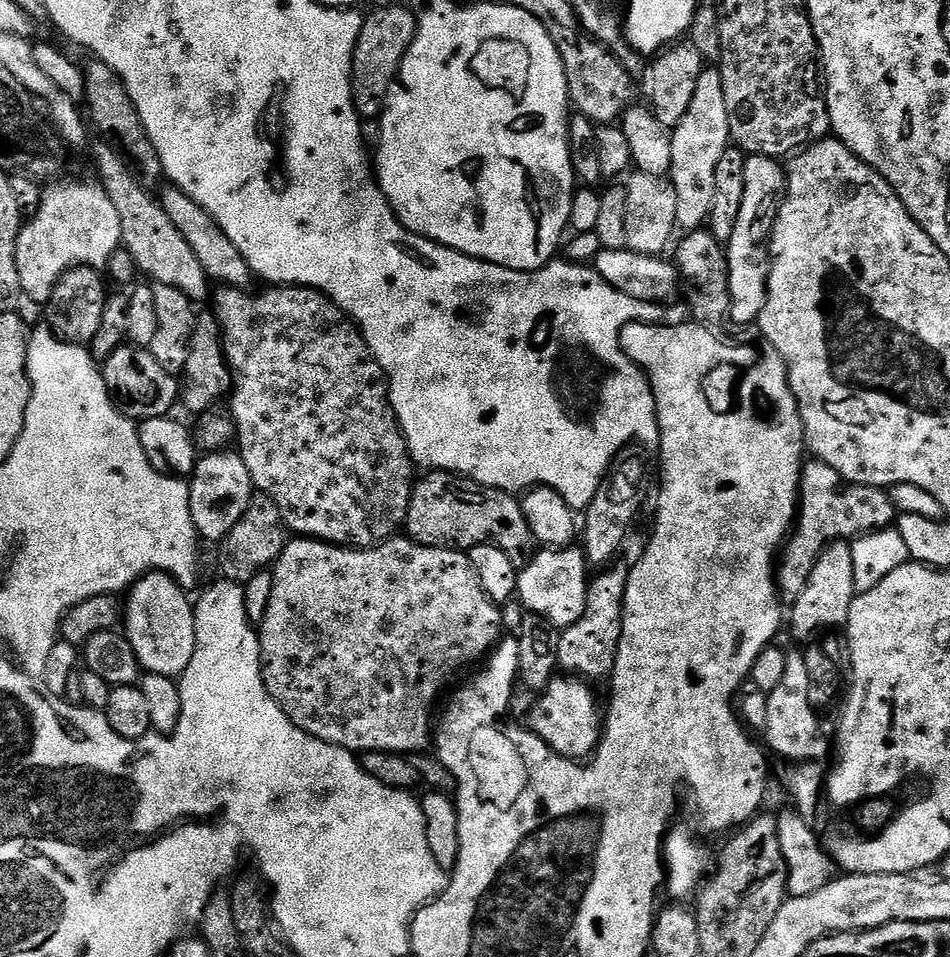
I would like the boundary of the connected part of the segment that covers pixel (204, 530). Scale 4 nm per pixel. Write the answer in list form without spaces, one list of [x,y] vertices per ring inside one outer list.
[[[221,450],[201,455],[187,483],[190,518],[193,519],[197,537],[201,541],[224,540],[226,534],[230,534],[230,530],[238,526],[242,514],[246,514],[254,499],[250,470],[246,470],[246,462],[236,450]]]

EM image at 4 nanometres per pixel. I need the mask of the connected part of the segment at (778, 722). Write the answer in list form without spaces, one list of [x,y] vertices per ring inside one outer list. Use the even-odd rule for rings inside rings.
[[[794,650],[788,652],[786,658],[786,670],[782,673],[782,680],[778,686],[774,686],[772,692],[767,693],[768,705],[766,706],[766,722],[762,729],[762,735],[768,739],[767,747],[780,755],[785,761],[823,761],[827,752],[830,752],[830,740],[824,737],[824,732],[820,729],[820,720],[816,717],[817,709],[810,702],[809,693],[809,673],[806,670],[806,658],[803,651]]]

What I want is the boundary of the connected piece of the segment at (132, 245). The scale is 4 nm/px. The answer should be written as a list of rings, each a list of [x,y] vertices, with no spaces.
[[[107,142],[93,143],[92,156],[96,159],[96,170],[100,174],[98,183],[106,190],[110,202],[118,210],[118,218],[122,221],[122,248],[128,252],[136,263],[137,269],[144,272],[149,281],[165,284],[174,290],[182,290],[194,302],[209,299],[210,281],[202,262],[190,248],[190,242],[178,234],[178,226],[170,222],[166,210],[162,210],[159,199],[151,196],[149,189],[140,183],[132,172],[132,167],[120,157],[120,151]]]

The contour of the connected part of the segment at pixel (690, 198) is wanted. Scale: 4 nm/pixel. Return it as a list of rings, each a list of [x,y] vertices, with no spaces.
[[[705,70],[698,78],[698,86],[694,89],[694,98],[690,102],[690,110],[686,110],[686,118],[678,122],[672,129],[672,171],[670,183],[676,191],[678,210],[676,222],[681,229],[696,230],[700,224],[712,215],[714,202],[714,170],[718,166],[718,158],[730,146],[730,126],[726,114],[726,94],[722,90],[722,78],[719,71]]]

